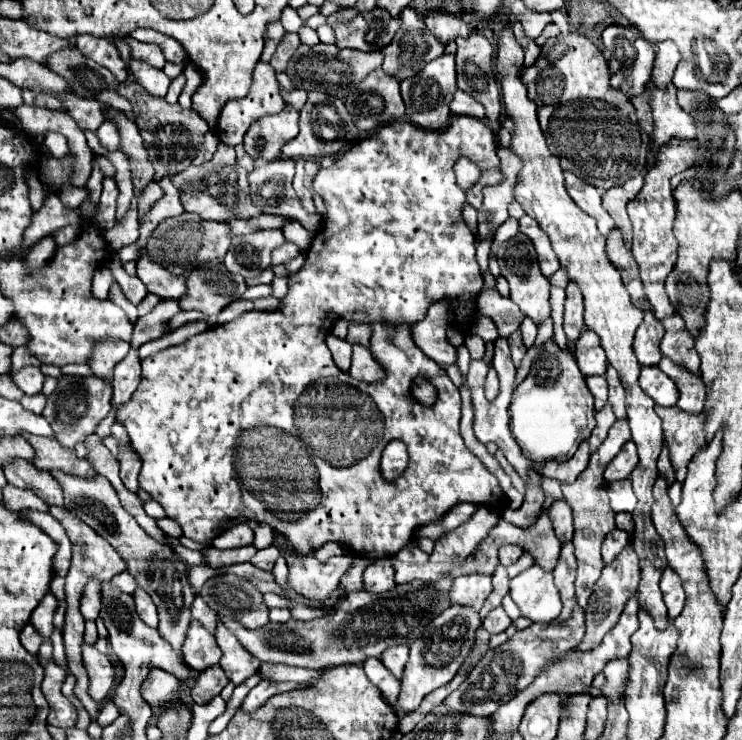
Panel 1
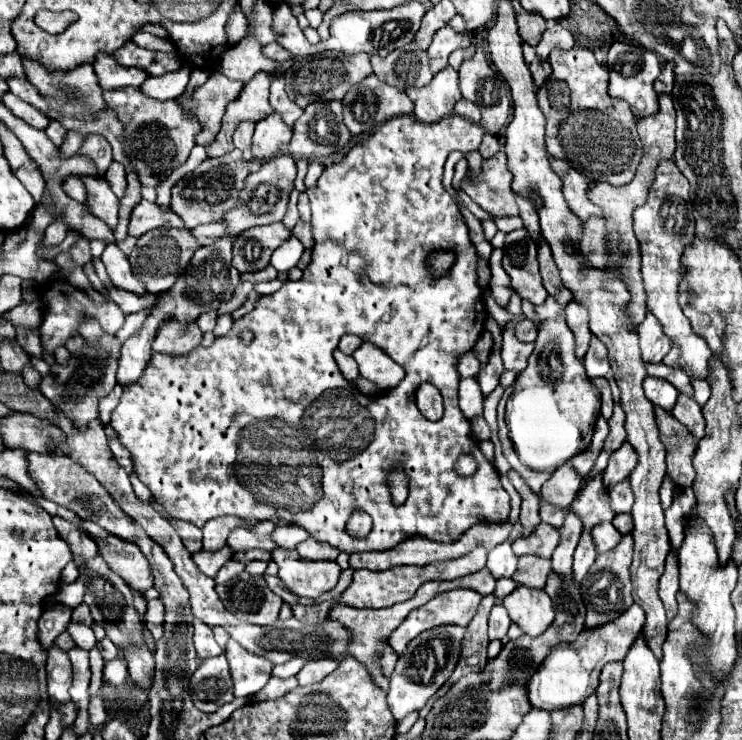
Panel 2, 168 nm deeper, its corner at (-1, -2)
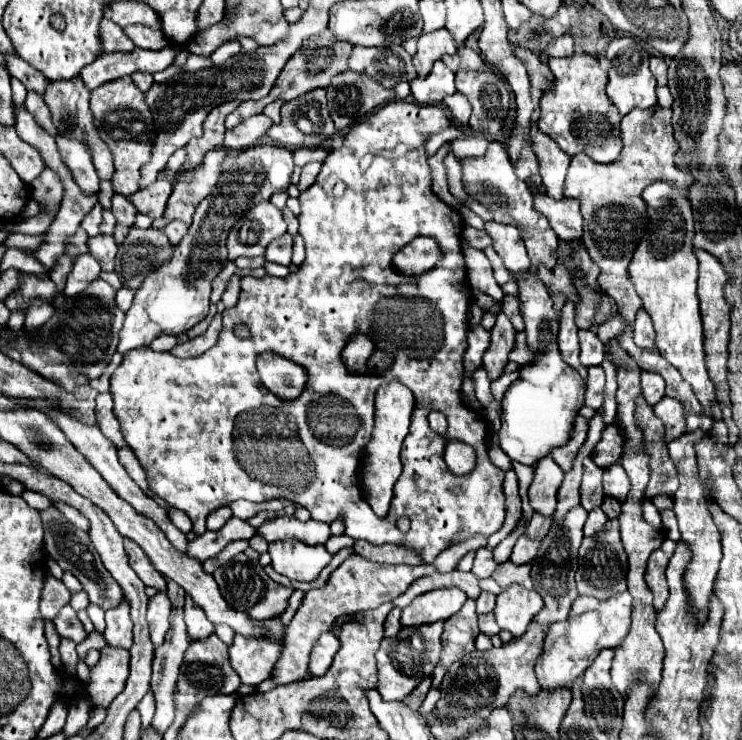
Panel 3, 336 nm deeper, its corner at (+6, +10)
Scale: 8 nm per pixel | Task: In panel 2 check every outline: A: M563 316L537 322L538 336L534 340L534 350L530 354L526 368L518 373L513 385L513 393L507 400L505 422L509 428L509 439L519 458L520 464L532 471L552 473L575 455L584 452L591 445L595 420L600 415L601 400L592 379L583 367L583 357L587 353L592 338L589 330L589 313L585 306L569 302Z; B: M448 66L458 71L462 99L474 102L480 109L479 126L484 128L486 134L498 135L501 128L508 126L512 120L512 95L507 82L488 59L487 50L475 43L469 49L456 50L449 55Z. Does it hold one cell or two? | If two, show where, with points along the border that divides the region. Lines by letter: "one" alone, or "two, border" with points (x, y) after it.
A: two, border (565, 315), (566, 323), (573, 335), (574, 354), (581, 361)
B: two, border (477, 46), (475, 53), (460, 65), (458, 71)

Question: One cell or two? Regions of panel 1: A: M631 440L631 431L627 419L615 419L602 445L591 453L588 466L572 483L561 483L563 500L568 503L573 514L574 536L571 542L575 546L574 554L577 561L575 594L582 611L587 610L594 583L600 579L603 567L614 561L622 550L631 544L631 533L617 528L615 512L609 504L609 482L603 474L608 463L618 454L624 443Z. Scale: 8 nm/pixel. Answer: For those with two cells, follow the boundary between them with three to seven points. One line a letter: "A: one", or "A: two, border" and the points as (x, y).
A: two, border (616, 528), (613, 528), (605, 536), (599, 547), (601, 561), (605, 565)

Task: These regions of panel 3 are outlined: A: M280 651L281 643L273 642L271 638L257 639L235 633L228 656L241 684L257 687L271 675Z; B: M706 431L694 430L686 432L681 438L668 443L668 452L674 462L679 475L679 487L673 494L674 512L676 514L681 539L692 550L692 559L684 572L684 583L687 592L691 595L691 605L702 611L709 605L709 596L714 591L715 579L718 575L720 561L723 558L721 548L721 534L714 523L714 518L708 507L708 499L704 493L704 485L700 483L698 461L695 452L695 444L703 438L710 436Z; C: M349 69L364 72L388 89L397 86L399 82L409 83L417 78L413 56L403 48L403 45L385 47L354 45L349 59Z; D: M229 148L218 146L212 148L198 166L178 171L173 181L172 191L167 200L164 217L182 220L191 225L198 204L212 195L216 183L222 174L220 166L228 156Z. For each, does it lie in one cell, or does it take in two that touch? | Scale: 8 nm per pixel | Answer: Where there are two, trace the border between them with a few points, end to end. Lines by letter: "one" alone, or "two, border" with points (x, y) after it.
A: one
B: one
C: one
D: one

